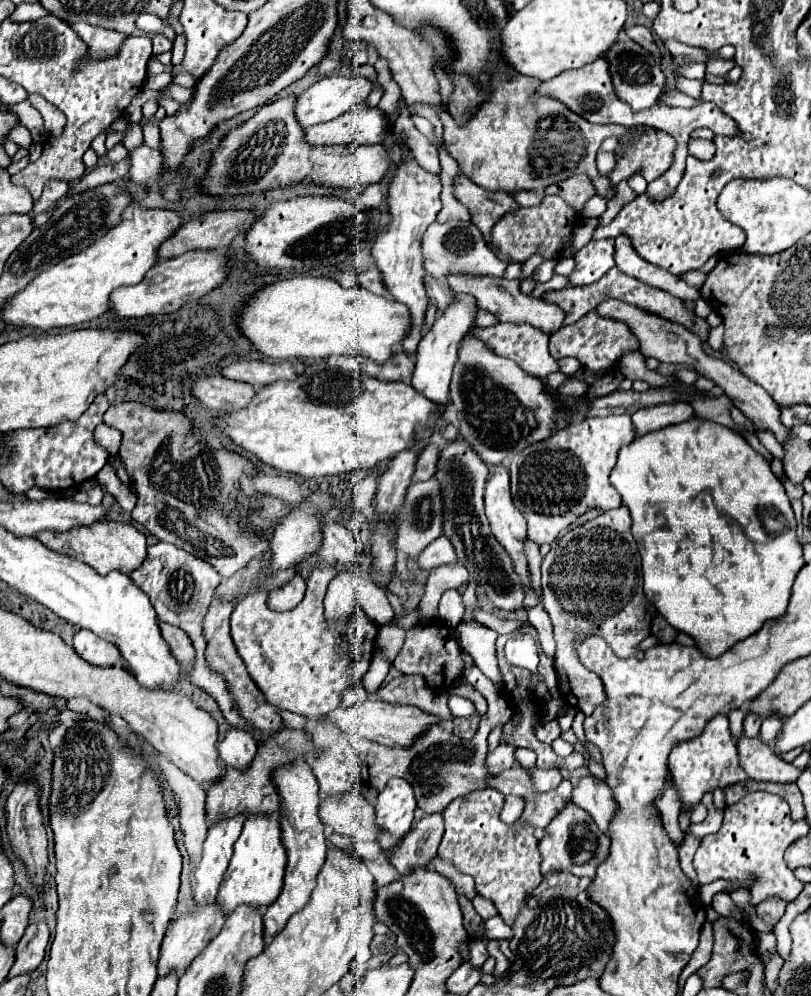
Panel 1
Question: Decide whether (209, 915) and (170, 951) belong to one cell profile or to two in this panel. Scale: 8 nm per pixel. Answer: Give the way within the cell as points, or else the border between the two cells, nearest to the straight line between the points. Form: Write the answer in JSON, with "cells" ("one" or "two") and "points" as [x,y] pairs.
{"cells":"one","points":[[189,931]]}

